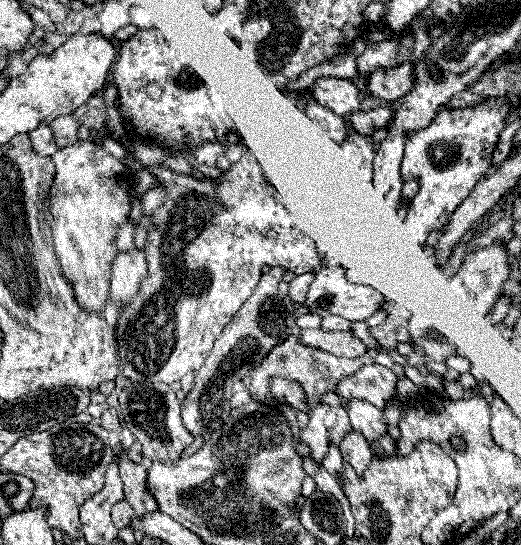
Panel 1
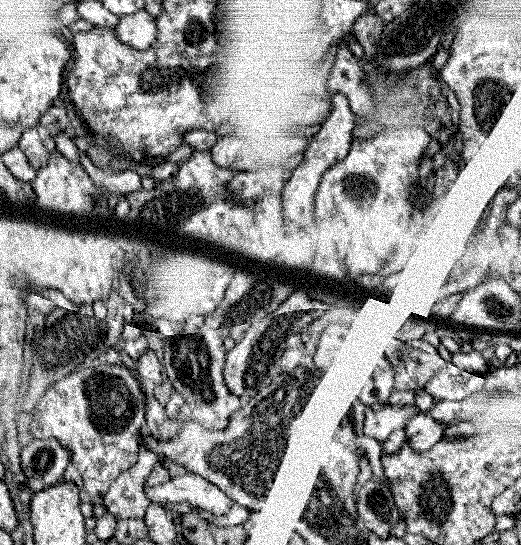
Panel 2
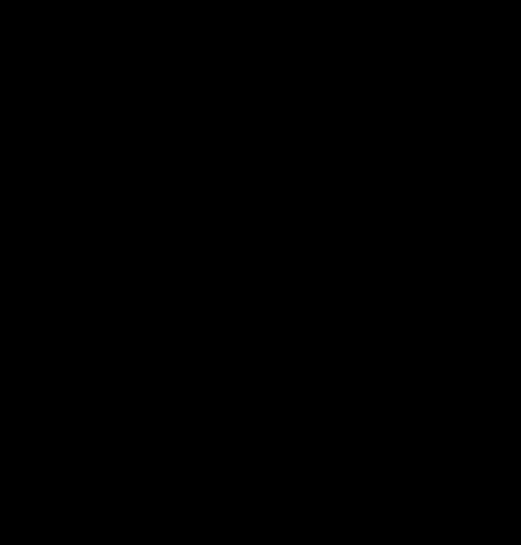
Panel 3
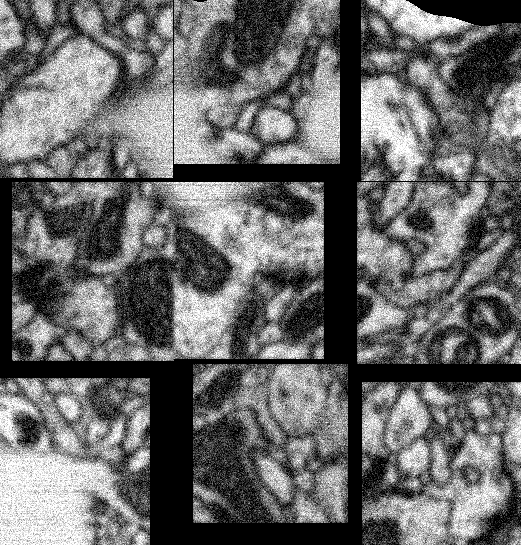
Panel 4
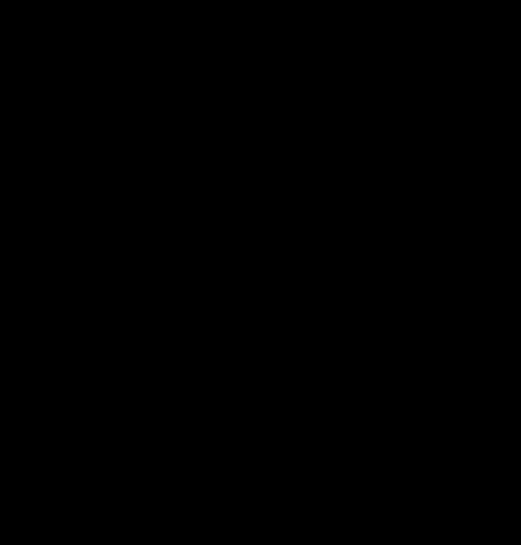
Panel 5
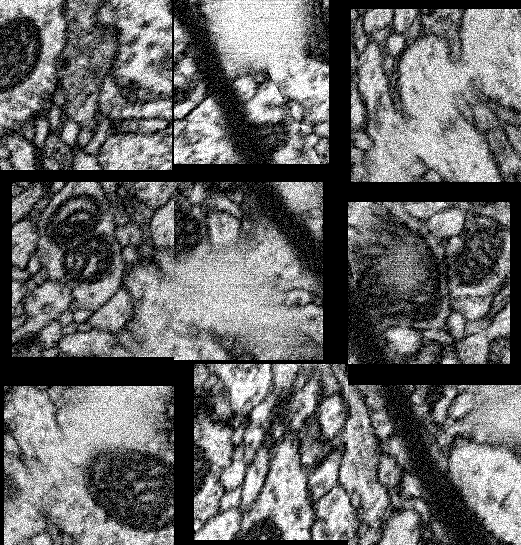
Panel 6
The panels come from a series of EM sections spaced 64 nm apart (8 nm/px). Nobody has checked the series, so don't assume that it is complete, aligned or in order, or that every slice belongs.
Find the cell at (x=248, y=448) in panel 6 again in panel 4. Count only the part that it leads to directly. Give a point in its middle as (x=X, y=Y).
(x=296, y=448)

